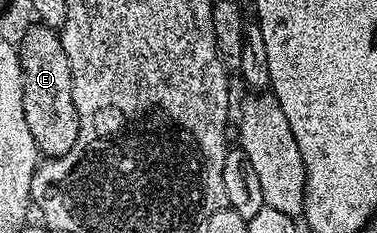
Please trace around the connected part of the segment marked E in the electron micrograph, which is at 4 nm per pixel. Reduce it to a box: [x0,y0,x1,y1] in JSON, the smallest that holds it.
[19,22,79,158]

